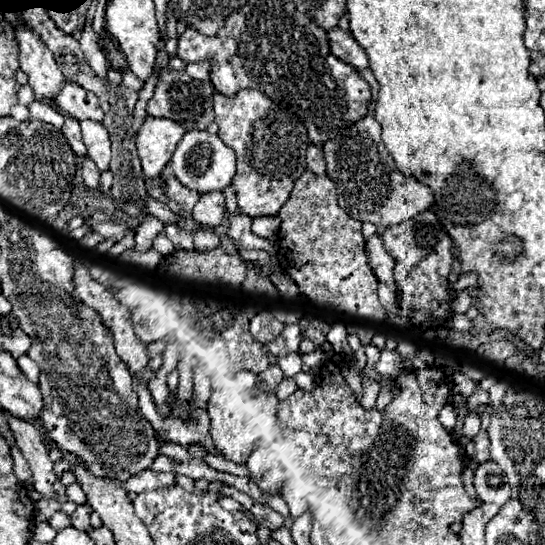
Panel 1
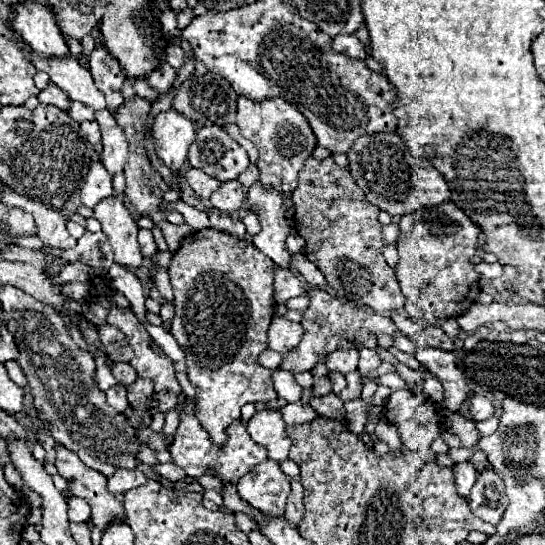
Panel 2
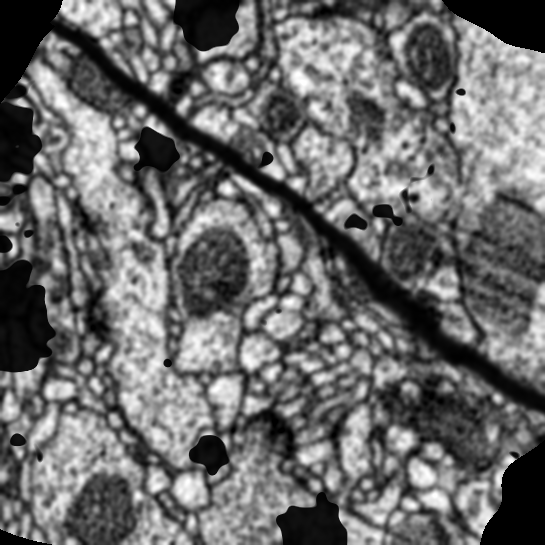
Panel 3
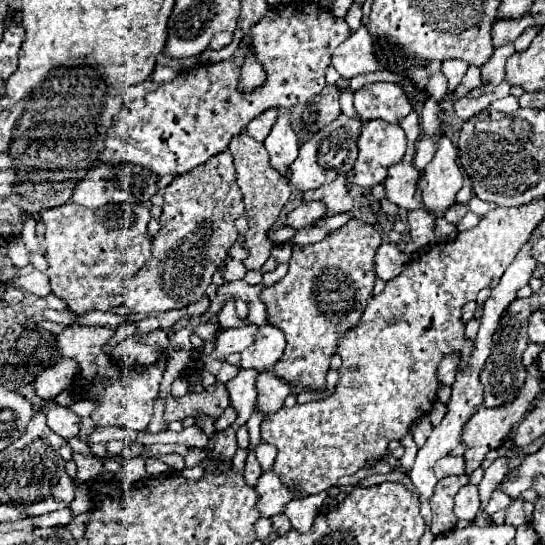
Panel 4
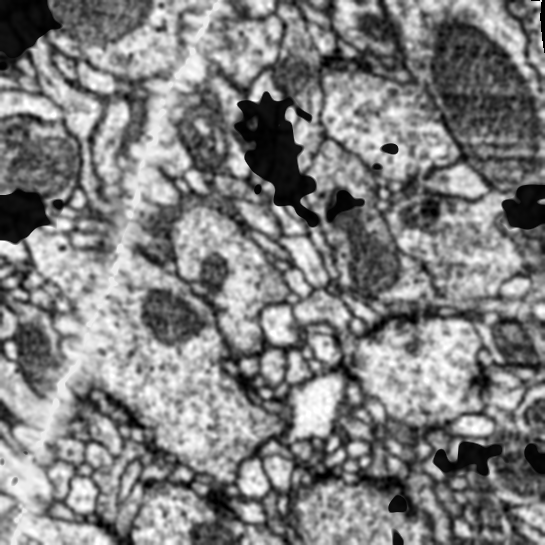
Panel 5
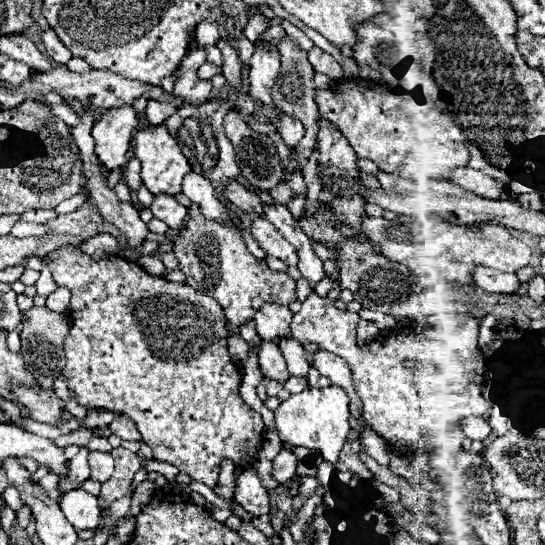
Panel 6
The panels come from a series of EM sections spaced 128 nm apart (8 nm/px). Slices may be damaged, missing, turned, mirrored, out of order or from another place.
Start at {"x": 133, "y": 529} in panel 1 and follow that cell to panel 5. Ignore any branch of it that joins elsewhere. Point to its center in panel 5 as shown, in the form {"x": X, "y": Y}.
{"x": 8, "y": 382}

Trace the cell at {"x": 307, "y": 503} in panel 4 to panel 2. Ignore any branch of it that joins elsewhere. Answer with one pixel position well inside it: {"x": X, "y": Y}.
{"x": 243, "y": 522}

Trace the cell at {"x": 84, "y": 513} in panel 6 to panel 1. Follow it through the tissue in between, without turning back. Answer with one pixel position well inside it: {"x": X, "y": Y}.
{"x": 82, "y": 517}

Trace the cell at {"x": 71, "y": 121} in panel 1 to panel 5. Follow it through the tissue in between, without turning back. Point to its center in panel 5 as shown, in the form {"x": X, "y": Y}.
{"x": 66, "y": 66}

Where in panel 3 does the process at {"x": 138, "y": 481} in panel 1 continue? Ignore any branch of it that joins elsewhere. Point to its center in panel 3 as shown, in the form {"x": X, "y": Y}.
{"x": 60, "y": 390}

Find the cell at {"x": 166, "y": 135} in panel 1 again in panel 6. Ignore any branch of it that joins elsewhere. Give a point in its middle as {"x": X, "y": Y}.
{"x": 163, "y": 166}

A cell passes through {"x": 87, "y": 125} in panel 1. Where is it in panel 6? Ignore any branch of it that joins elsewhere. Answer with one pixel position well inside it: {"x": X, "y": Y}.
{"x": 166, "y": 208}

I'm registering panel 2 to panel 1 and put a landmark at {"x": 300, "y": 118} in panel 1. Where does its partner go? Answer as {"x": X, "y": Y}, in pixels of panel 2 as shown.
{"x": 310, "y": 113}

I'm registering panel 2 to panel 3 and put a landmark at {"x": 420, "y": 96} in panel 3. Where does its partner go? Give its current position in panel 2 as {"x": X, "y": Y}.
{"x": 345, "y": 44}

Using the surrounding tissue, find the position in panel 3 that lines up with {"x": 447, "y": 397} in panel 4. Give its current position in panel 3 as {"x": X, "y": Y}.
{"x": 72, "y": 309}

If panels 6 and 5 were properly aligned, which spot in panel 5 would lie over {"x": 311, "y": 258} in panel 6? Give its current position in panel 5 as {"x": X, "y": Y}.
{"x": 313, "y": 244}

